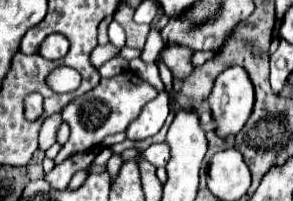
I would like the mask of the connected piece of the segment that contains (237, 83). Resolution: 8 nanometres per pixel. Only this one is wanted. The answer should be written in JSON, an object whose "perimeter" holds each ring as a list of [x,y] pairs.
{"perimeter":[[[243,67],[225,69],[213,83],[209,107],[217,121],[217,135],[237,135],[247,123],[255,103],[255,87]]]}

